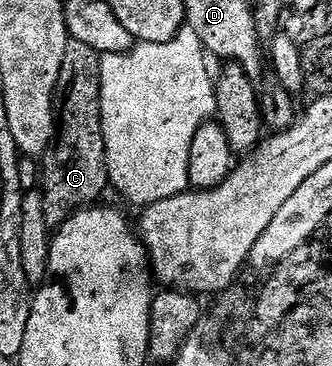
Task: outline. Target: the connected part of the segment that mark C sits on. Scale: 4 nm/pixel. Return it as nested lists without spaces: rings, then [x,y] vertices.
[[[71,39],[68,47],[64,47],[64,63],[60,63],[60,79],[54,88],[54,138],[46,154],[40,158],[40,192],[44,199],[44,219],[48,219],[51,227],[63,225],[70,214],[93,206],[101,198],[98,196],[107,192],[110,183],[102,126],[101,66],[101,56],[95,49],[88,47],[88,43]]]

